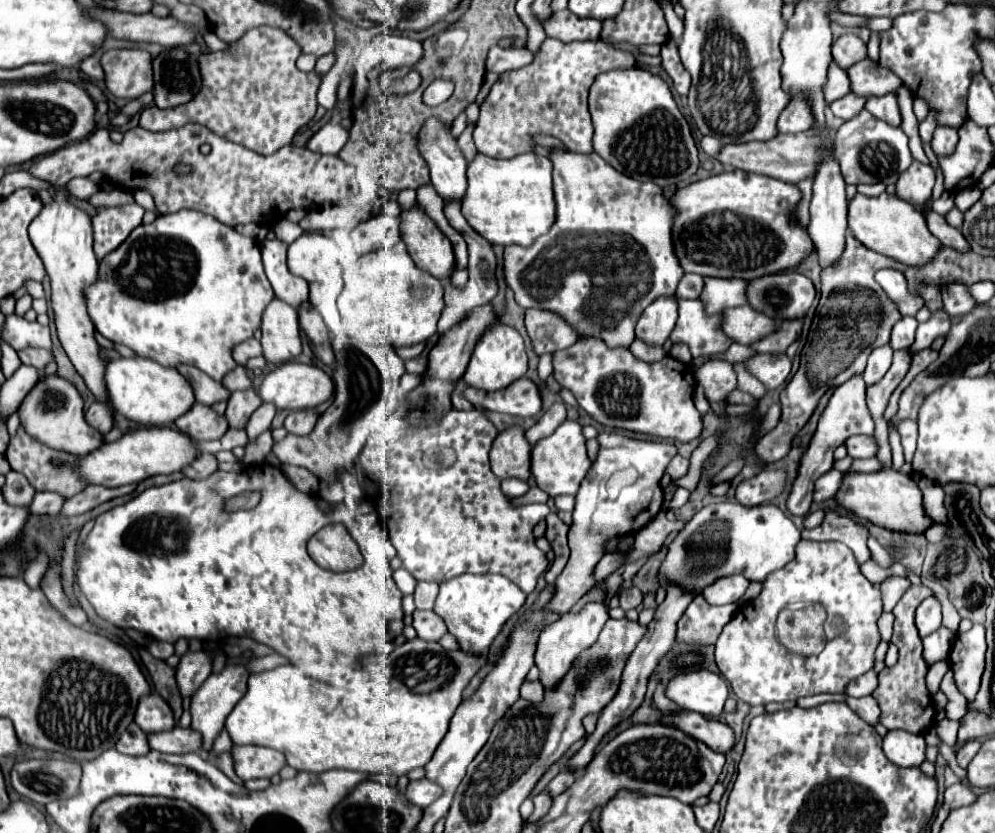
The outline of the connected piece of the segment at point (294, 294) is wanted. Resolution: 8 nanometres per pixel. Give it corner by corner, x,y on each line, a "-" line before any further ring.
265,239
261,243
261,253
263,253
263,267
273,285
275,295
293,307
301,305
301,301
309,297
309,283
289,271
287,245
279,239
273,241

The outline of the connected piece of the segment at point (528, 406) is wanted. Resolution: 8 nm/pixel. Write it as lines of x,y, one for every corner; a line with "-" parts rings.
521,377
509,387
497,391
485,391
485,389
475,389
471,385
465,385
463,397
475,407
509,413
515,417
531,417
541,409
539,389
527,377

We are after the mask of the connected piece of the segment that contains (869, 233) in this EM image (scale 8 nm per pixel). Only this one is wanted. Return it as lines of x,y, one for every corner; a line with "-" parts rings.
857,193
849,203
849,229
867,249
887,255
905,265
923,267
931,263
943,247
941,241
933,233
929,233
923,213
901,197
889,193
881,193
879,197
865,197

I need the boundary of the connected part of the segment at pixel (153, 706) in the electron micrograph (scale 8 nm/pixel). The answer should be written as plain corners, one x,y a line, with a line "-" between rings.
155,691
139,699
139,705
137,705
137,711
135,711
135,723
145,733
167,731
167,729
175,727
175,719
173,719
171,707

